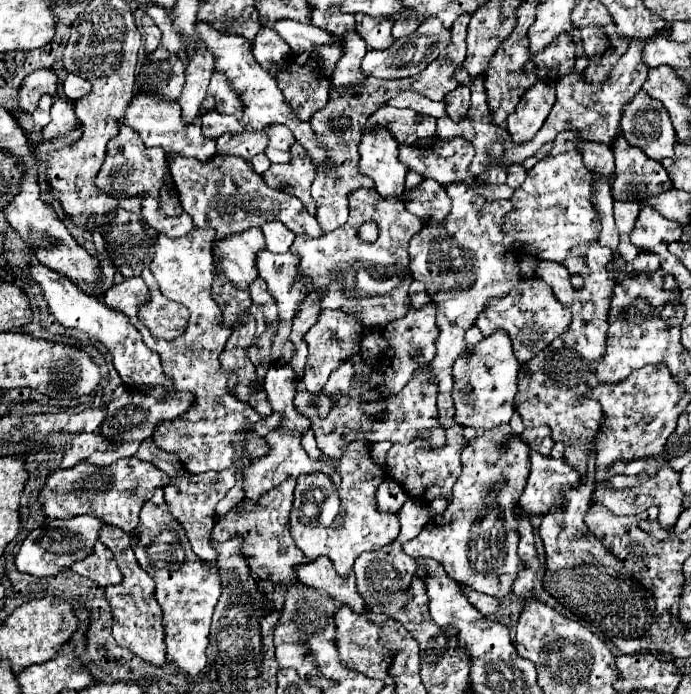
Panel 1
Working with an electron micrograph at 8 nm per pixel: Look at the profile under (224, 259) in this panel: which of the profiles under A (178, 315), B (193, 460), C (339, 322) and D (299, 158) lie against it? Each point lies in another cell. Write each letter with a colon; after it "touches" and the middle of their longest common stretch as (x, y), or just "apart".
A: apart
B: touches (212, 253)
C: apart
D: apart

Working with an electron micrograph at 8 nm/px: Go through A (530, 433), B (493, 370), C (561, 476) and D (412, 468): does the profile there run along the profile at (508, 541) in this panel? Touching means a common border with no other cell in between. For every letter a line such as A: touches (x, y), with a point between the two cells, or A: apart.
A: touches (525, 442)
B: touches (494, 428)
C: touches (526, 481)
D: touches (460, 472)

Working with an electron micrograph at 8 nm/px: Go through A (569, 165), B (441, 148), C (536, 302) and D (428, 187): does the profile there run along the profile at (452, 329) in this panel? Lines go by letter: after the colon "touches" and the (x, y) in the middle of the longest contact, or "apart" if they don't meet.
A: touches (507, 214)
B: touches (477, 191)
C: touches (496, 300)
D: touches (448, 213)

